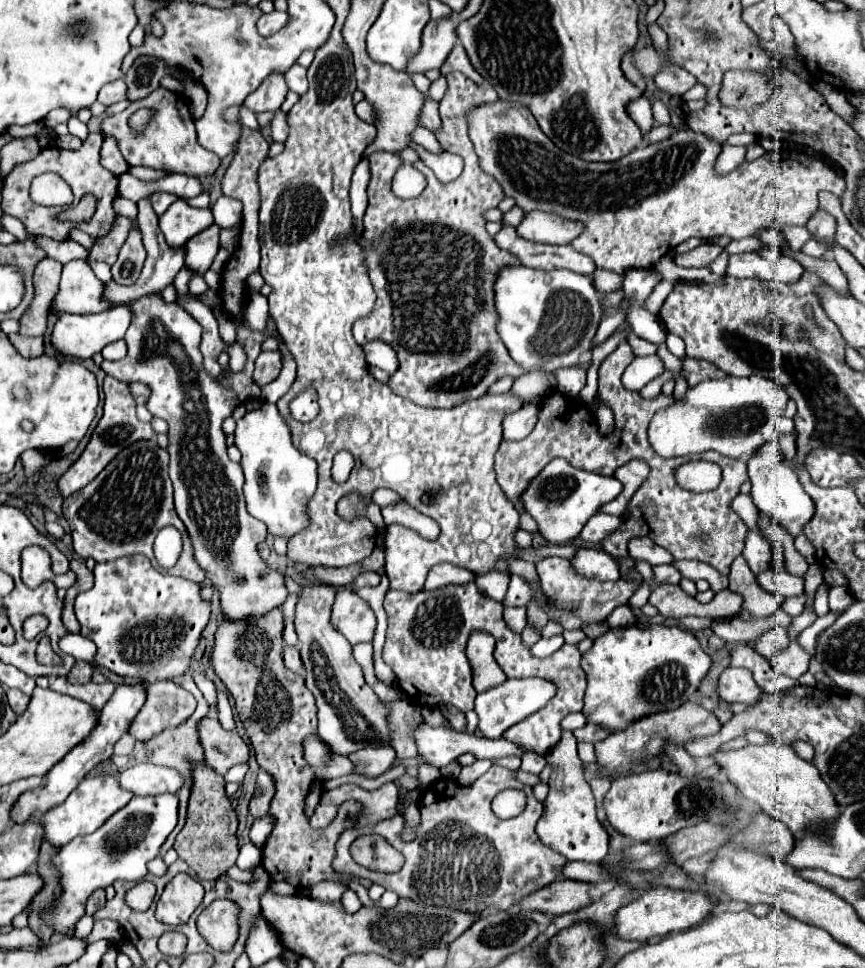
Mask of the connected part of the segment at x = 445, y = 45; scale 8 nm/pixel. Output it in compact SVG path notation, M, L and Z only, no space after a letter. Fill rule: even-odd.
M443 16L439 20L429 20L423 30L423 44L419 54L407 66L407 72L427 72L431 68L441 68L449 52L457 42L457 20L455 16Z

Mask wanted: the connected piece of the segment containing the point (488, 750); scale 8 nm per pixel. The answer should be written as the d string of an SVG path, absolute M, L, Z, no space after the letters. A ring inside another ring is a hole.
M419 726L415 730L415 742L417 742L417 748L419 748L419 756L423 756L423 760L435 768L443 768L447 766L449 762L453 762L457 756L465 754L465 752L471 752L475 758L501 758L501 756L523 756L525 752L533 752L531 748L525 748L521 744L515 744L515 742L509 742L505 738L485 738L485 736L477 736L477 734L467 734L467 732L457 732L453 728L441 728L441 726Z

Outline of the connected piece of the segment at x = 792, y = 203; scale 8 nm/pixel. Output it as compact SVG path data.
M497 100L475 106L467 112L467 126L479 164L487 170L487 174L497 178L505 196L515 198L517 206L523 210L555 212L565 218L585 222L585 232L575 238L571 246L591 256L597 268L603 270L625 272L631 266L651 268L663 254L689 238L711 240L717 236L729 236L731 240L739 240L755 238L765 228L781 228L789 224L803 226L819 208L819 190L833 192L837 198L845 192L845 180L829 164L807 154L791 158L787 152L783 156L767 152L765 156L753 162L743 162L733 172L721 176L715 170L715 160L721 152L719 144L703 138L703 134L691 132L689 128L675 132L663 142L639 146L615 162L585 162L559 150L539 130L539 124L525 104Z

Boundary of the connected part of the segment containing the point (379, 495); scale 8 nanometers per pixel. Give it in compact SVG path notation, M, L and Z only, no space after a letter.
M383 488L383 490L375 490L373 500L375 500L375 504L379 504L379 506L391 506L391 504L403 502L403 498L401 498L397 492L385 490L385 488Z

